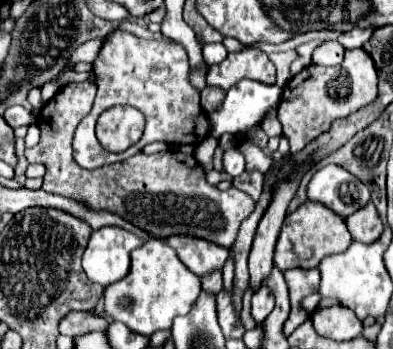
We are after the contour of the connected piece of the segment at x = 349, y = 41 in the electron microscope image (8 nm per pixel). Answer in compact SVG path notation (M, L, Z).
M354 28L350 32L344 32L338 36L338 42L344 46L344 48L360 48L370 36L372 36L372 30L374 28Z

